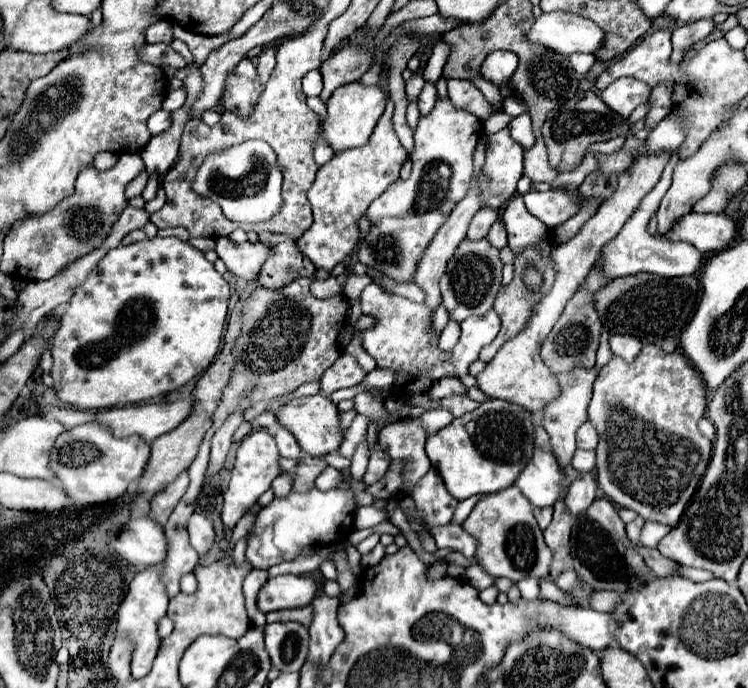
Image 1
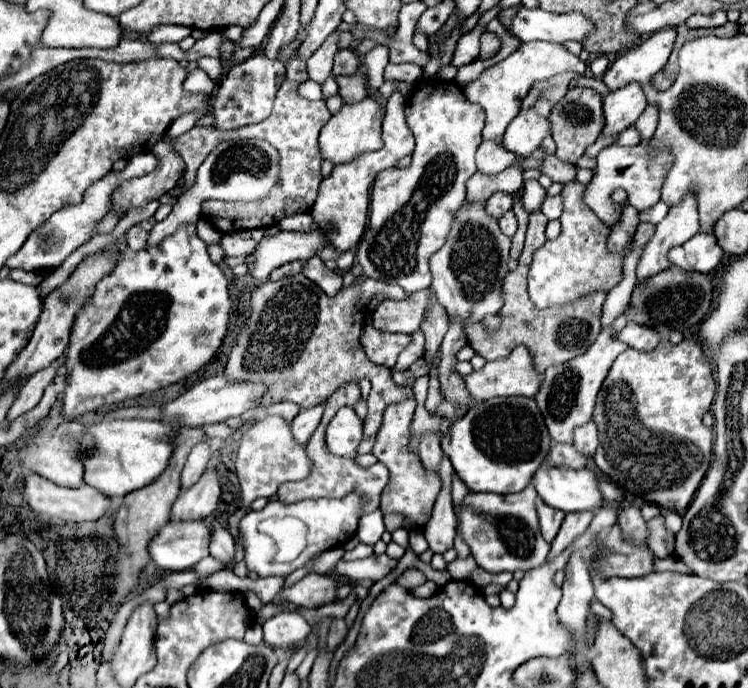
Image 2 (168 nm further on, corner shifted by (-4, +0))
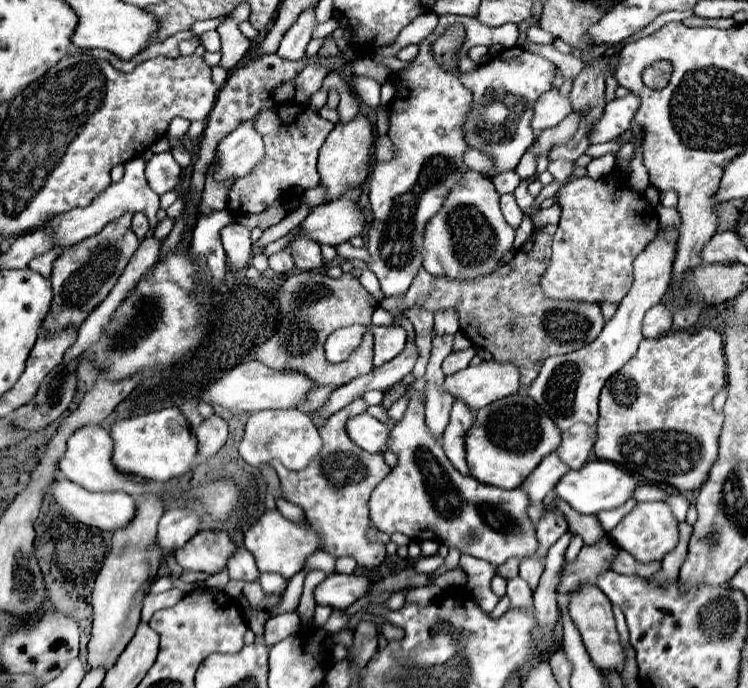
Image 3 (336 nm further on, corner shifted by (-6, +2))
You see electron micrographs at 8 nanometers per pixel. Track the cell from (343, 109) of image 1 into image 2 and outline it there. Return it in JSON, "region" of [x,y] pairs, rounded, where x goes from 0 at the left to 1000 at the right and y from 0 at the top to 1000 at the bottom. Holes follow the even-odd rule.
{"region":[[[491,141],[480,150],[459,150],[453,164],[448,164],[426,193],[429,228],[445,237],[464,237],[485,219],[504,219],[512,211],[509,208],[509,176],[512,176],[512,158],[499,141]]]}

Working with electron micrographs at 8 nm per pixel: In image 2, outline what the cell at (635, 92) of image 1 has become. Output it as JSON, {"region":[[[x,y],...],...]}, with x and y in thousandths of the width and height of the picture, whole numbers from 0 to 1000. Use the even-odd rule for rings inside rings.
{"region":[[[841,121],[825,132],[817,132],[806,144],[806,164],[809,164],[809,196],[822,196],[844,185],[852,170],[865,156],[865,144],[854,121]]]}

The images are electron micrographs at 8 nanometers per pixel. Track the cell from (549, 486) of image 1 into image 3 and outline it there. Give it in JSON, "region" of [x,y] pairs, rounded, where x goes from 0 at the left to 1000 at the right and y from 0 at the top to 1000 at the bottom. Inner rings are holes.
{"region":[[[787,670],[774,685],[755,688],[745,702],[742,717],[774,746],[803,746],[811,740],[830,737],[838,725],[846,722],[854,705],[857,705],[854,696],[849,696],[844,688],[838,688],[836,682],[830,682],[817,670]]]}

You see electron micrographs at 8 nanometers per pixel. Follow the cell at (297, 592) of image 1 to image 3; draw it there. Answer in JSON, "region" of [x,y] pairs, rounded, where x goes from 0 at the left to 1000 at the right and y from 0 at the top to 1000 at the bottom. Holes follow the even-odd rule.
{"region":[[[443,833],[432,847],[424,850],[421,874],[426,879],[440,879],[445,885],[464,885],[480,868],[493,862],[493,850],[499,850],[499,844],[488,836]]]}

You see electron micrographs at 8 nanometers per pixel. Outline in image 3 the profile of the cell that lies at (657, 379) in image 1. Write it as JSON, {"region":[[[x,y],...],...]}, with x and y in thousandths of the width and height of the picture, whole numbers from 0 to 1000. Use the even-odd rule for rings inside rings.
{"region":[[[956,478],[894,481],[884,493],[860,493],[854,510],[809,557],[801,577],[798,644],[793,656],[801,667],[820,670],[849,690],[857,702],[894,705],[905,714],[924,714],[940,705],[961,661],[961,632],[967,600],[953,594],[953,577],[969,560],[967,490]]]}

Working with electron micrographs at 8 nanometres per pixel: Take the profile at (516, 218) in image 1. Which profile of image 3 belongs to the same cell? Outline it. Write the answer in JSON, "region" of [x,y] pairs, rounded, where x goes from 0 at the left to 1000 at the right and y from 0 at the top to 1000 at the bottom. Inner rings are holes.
{"region":[[[702,222],[691,240],[691,251],[699,257],[699,260],[713,260],[715,254],[715,246],[718,246],[718,228],[713,228],[713,222]]]}

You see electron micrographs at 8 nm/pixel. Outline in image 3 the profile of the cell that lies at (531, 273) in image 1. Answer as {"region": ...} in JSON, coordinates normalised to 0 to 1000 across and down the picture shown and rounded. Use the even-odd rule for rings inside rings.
{"region":[[[820,249],[803,260],[777,257],[747,278],[750,321],[739,342],[739,374],[723,406],[731,432],[785,440],[822,440],[838,429],[846,411],[846,376],[878,344],[881,318],[876,301],[841,272],[841,260]]]}

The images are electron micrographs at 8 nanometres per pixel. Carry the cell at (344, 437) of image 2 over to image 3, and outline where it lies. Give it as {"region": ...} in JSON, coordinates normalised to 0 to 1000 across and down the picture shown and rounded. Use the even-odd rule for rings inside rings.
{"region":[[[483,600],[464,612],[467,635],[493,658],[512,658],[520,638],[520,621],[493,600]]]}

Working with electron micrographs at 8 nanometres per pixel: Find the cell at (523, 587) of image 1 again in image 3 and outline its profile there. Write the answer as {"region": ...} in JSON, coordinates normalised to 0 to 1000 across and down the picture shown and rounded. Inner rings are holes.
{"region":[[[767,776],[767,779],[765,781],[763,788],[757,799],[755,814],[758,817],[766,815],[769,813],[769,810],[771,810],[771,807],[774,805],[774,802],[779,794],[781,794],[779,783],[774,778]]]}

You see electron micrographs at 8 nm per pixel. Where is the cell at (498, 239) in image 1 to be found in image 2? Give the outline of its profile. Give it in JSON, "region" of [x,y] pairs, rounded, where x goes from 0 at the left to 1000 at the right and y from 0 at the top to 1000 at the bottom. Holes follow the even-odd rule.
{"region":[[[678,307],[670,318],[667,318],[667,330],[670,336],[678,342],[678,344],[686,344],[689,336],[691,336],[691,318],[686,313],[686,307]]]}

